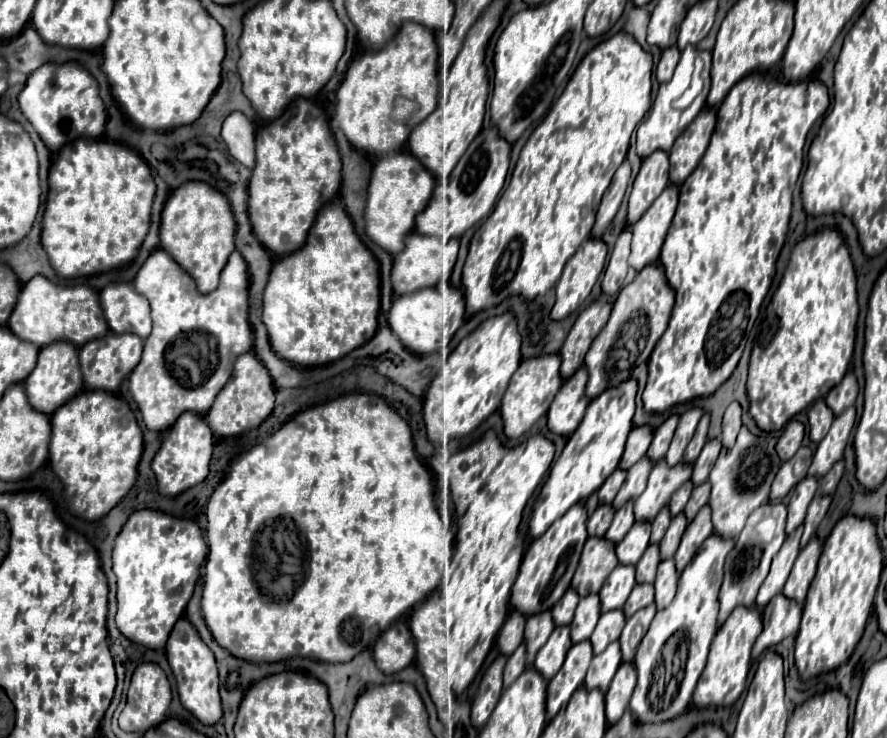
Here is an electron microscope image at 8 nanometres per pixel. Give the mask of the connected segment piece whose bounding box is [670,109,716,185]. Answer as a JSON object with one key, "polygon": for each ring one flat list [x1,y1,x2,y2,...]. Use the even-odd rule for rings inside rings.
{"polygon":[[704,109,670,151,670,183,682,185,700,163,716,125,716,109]]}

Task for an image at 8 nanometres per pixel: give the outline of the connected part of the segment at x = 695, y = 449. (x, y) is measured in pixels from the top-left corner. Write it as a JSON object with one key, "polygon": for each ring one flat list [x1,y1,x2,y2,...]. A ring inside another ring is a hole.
{"polygon":[[704,415,704,417,700,419,700,423,698,423,698,429,696,429,696,433,694,433,694,437,692,437,692,441,690,441,686,453,684,453,684,461,686,461,686,465,694,465,694,461,698,459,698,455,700,455,704,443,706,443,708,423,710,423,710,415]]}

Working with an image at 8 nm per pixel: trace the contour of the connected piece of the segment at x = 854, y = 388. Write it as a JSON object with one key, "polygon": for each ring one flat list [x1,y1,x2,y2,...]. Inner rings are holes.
{"polygon":[[848,373,840,385,836,385,828,395,826,395,826,405,834,411,834,415,840,415,844,409,852,407,858,397,858,381,854,373]]}

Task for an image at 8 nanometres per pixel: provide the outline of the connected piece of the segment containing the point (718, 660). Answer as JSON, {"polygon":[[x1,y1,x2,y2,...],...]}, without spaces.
{"polygon":[[742,607,734,609,730,621,726,621,726,625,722,625,720,631,716,633,710,645,706,669,694,689,694,705,698,709,730,707,738,701,738,697,746,687,746,679,750,671,750,651,760,633,762,633,762,619,756,609,742,609]]}

